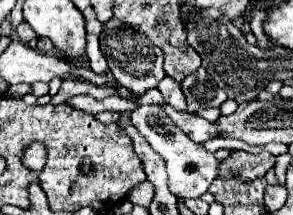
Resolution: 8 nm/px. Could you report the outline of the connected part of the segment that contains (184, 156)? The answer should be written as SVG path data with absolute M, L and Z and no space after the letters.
M140 105L134 111L128 113L128 119L132 125L144 135L144 139L152 145L152 149L166 161L168 167L168 185L176 197L184 199L196 199L202 197L210 183L218 177L218 165L220 161L214 159L212 153L208 153L202 145L190 141L170 119L164 115L164 111L158 105Z

